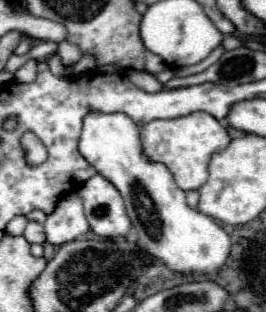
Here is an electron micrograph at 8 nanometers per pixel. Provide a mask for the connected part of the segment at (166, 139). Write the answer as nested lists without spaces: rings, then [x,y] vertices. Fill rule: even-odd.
[[[204,111],[190,113],[186,117],[176,117],[176,119],[150,121],[142,127],[140,135],[142,135],[144,153],[152,161],[164,163],[172,171],[178,187],[184,191],[200,189],[206,183],[208,163],[212,153],[226,149],[226,145],[230,143],[230,135],[226,127],[218,119],[214,119],[210,113],[204,113]]]

